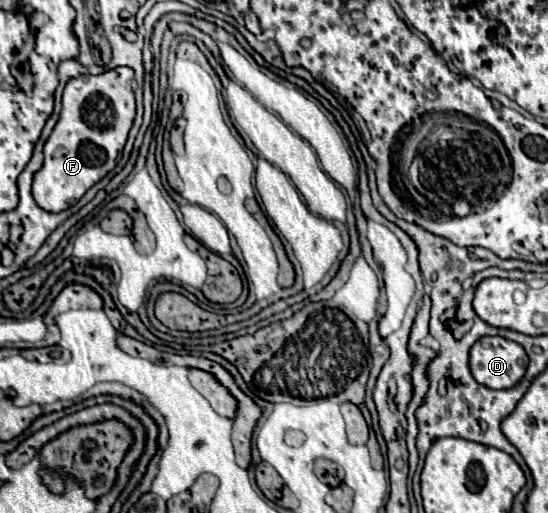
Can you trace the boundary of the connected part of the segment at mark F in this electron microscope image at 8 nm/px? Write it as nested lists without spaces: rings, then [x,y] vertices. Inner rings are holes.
[[[114,67],[100,75],[78,75],[66,83],[62,95],[60,119],[52,135],[44,143],[44,165],[42,169],[38,169],[38,173],[34,173],[32,195],[42,209],[58,213],[72,207],[94,183],[98,183],[102,177],[106,177],[106,173],[114,169],[118,157],[122,155],[122,147],[126,143],[136,113],[132,81],[134,81],[134,71],[130,67]]]

